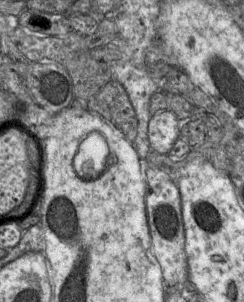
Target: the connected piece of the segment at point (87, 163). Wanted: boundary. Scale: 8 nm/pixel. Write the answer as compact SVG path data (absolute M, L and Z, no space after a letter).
M88 136L79 146L74 157L74 166L79 175L98 175L106 164L104 144L98 136Z

